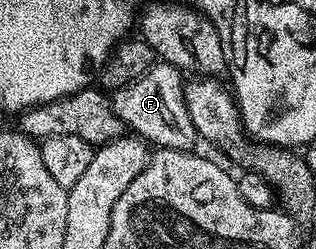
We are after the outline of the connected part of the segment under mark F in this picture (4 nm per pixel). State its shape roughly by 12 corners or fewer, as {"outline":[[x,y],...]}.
{"outline":[[157,63],[111,94],[135,136],[191,150],[181,70]]}

